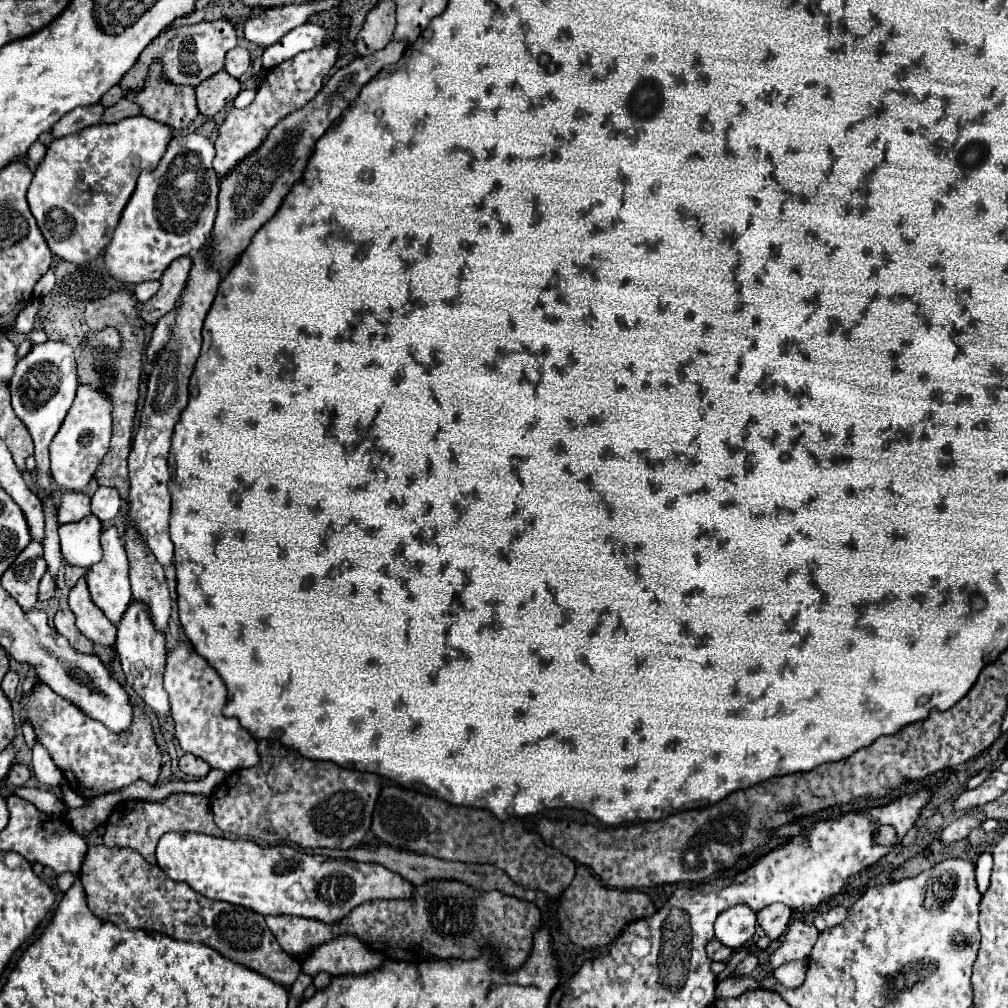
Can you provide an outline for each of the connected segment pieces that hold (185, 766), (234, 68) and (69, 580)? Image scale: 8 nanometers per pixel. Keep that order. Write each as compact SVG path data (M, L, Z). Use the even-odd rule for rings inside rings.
M188 753L184 757L180 757L178 767L182 773L186 773L190 777L204 777L210 771L210 767L202 759L198 759L196 755L188 755Z
M234 47L232 51L228 51L226 55L226 65L224 71L232 77L242 77L246 73L246 69L250 67L250 53L242 47Z
M64 565L64 575L66 575L66 585L68 587L74 587L76 585L76 581L82 577L86 573L86 569L84 567L72 567L72 565Z

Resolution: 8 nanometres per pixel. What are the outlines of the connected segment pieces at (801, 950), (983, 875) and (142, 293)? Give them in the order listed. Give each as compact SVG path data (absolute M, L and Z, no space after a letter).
M794 921L788 927L788 931L784 935L784 941L778 947L778 951L772 953L770 965L774 969L778 969L780 965L790 963L794 959L808 959L816 939L818 939L818 929L814 925L806 925L806 923Z
M982 853L978 857L978 861L976 861L976 883L978 883L980 895L984 895L984 891L988 889L990 871L992 871L992 855L990 853Z
M158 281L140 283L140 285L136 285L136 289L134 289L134 295L136 295L136 299L138 299L140 303L146 303L146 301L148 301L152 295L156 295L158 287L160 287L160 283L158 283Z

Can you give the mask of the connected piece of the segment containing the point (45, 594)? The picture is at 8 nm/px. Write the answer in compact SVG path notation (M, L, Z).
M44 573L40 585L38 585L38 601L48 601L56 595L56 583L52 579L52 575Z

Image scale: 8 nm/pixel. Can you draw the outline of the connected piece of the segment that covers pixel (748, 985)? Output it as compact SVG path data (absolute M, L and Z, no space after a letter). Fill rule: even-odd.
M731 976L726 981L720 981L716 985L716 997L718 999L734 999L740 997L744 991L752 991L752 989L760 989L760 981L752 977Z

